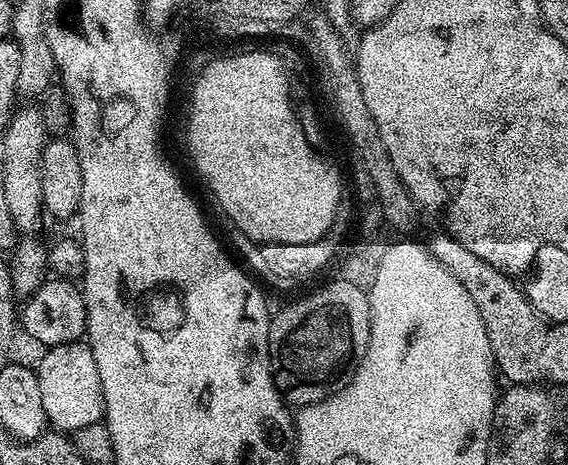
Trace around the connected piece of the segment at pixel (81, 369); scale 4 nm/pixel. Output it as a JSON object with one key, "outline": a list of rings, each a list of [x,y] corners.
{"outline":[[[56,344],[43,352],[46,353],[36,363],[36,371],[47,421],[63,434],[73,434],[80,430],[80,426],[99,423],[106,411],[104,390],[100,386],[100,370],[96,370],[96,358],[92,358],[89,344]]]}

